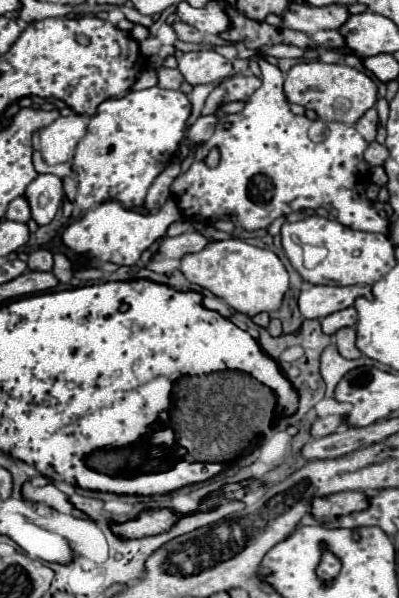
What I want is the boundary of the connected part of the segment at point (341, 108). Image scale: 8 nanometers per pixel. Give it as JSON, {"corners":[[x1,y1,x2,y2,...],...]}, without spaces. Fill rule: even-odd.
{"corners":[[300,62,288,74,284,82,286,100,314,110,322,120,336,120,354,124,368,108,376,104,376,84,360,70,346,64,324,64,324,62]]}

